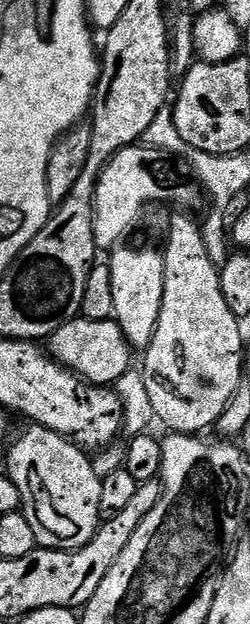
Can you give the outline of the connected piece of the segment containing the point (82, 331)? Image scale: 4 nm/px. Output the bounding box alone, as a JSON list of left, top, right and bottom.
[46,316,134,387]

